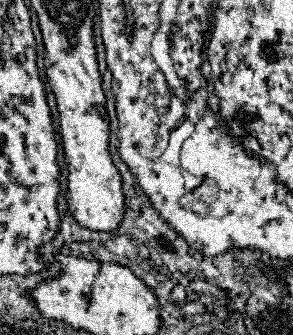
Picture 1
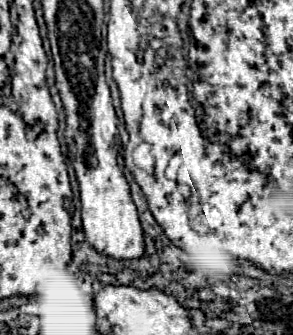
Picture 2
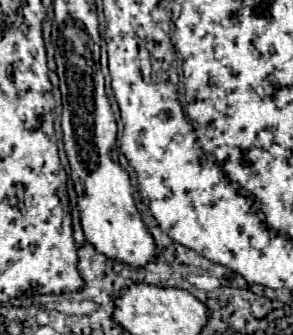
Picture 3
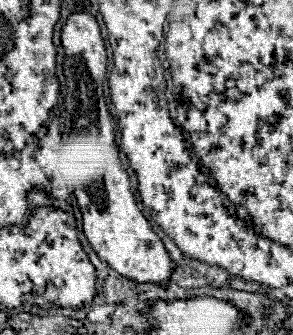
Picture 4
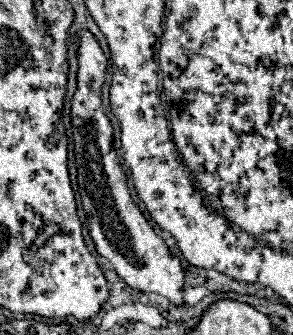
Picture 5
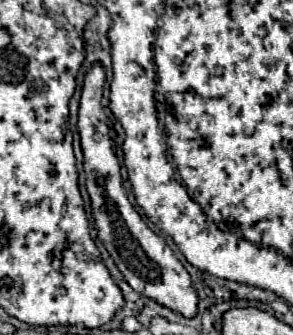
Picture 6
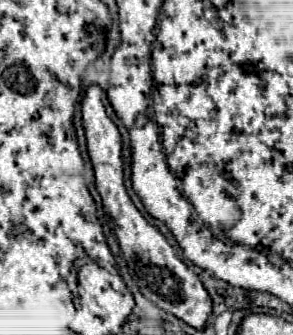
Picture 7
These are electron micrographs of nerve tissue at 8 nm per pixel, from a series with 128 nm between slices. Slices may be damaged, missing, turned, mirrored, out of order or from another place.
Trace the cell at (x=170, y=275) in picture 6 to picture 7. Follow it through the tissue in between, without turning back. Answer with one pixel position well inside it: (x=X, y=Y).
(x=154, y=268)

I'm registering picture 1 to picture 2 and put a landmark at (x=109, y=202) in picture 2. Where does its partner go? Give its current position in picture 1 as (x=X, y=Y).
(x=104, y=190)

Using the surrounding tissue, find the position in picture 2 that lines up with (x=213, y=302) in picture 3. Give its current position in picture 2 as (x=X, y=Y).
(x=218, y=314)

